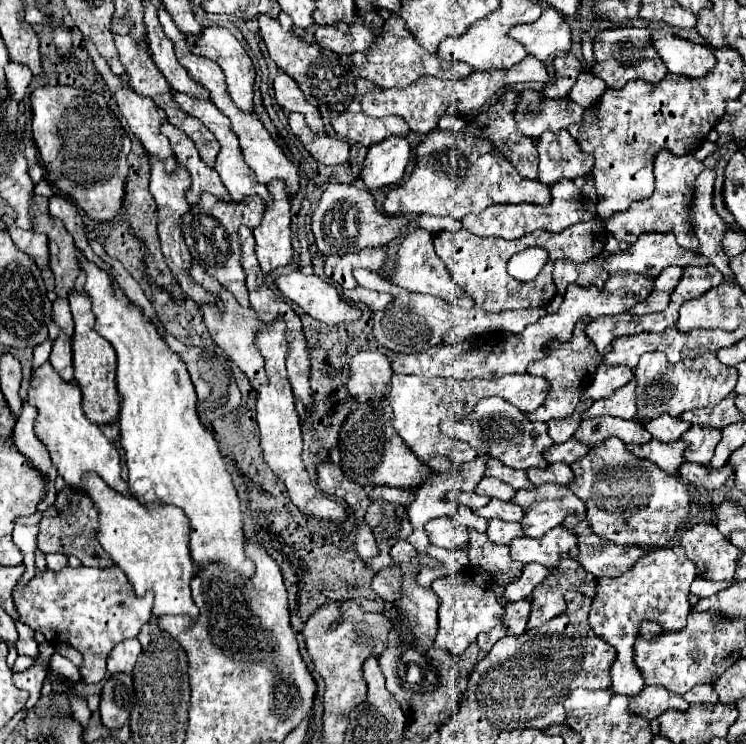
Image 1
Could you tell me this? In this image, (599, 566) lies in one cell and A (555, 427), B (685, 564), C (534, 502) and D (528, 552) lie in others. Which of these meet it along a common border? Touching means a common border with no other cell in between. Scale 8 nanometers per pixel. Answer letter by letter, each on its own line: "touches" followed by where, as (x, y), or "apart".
A: apart
B: touches (628, 570)
C: touches (572, 516)
D: touches (572, 531)

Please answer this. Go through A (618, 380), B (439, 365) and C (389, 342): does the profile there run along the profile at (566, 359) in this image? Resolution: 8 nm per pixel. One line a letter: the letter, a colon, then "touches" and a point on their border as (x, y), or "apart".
A: touches (592, 378)
B: touches (559, 342)
C: apart

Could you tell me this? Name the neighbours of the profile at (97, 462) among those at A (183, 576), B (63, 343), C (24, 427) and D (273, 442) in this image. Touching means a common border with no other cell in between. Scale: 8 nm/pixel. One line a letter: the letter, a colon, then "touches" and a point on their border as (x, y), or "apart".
A: touches (104, 482)
B: touches (58, 373)
C: touches (40, 439)
D: apart

